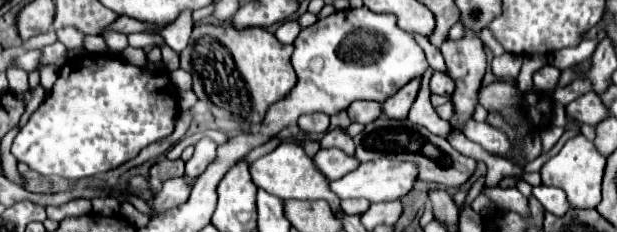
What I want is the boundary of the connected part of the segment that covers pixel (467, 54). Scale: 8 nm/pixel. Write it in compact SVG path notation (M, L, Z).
M465 32L465 36L459 40L445 38L445 44L441 44L441 54L447 62L449 76L457 84L451 96L457 112L451 120L451 126L457 128L459 122L471 118L471 112L477 104L477 90L487 68L487 56L481 38L475 32Z

